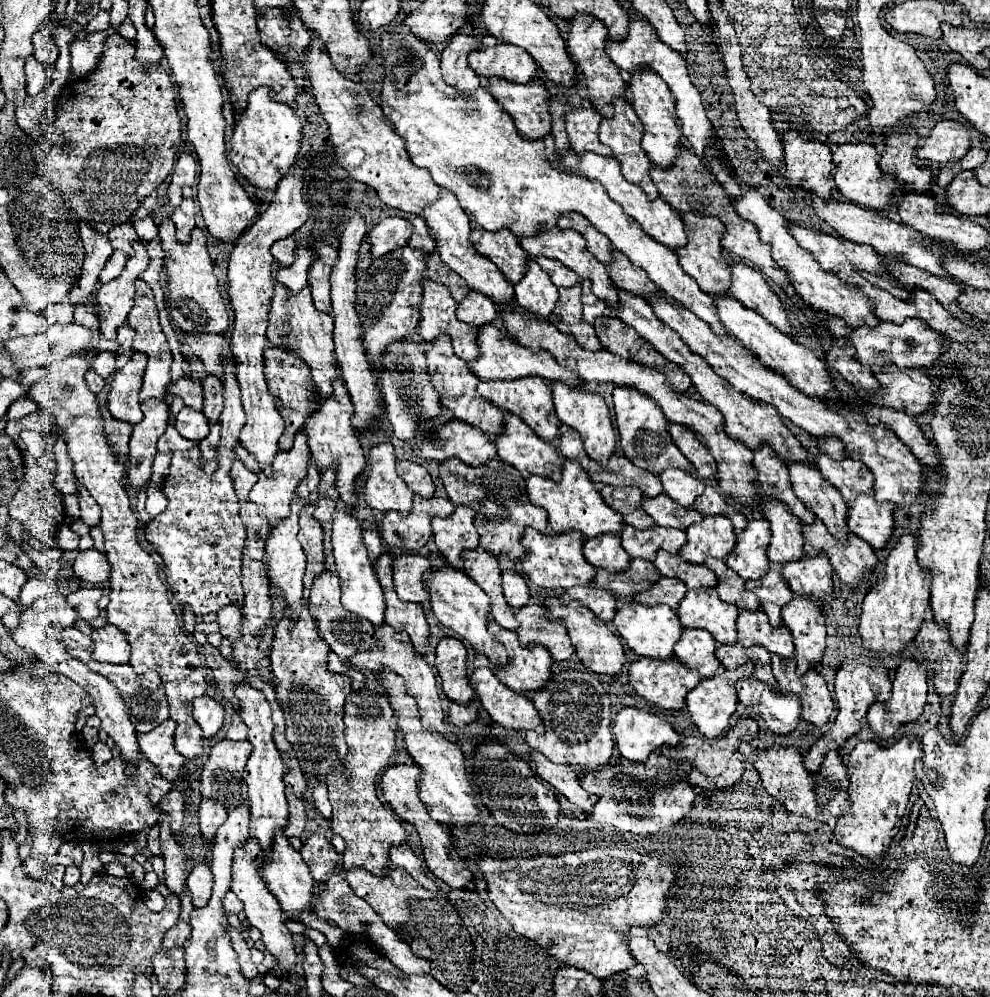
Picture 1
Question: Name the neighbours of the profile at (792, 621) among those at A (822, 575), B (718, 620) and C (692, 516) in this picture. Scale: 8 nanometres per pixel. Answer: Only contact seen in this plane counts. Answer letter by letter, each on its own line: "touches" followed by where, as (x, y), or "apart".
A: touches (809, 598)
B: apart
C: apart

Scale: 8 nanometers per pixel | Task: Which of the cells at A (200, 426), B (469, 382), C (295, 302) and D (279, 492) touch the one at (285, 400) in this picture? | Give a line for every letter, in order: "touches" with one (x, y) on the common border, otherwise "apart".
A: apart
B: apart
C: touches (303, 362)
D: touches (293, 441)

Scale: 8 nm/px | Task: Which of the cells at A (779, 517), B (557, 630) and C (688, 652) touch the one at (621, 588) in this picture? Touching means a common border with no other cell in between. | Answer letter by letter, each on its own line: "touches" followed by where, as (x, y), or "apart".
A: apart
B: apart
C: apart

